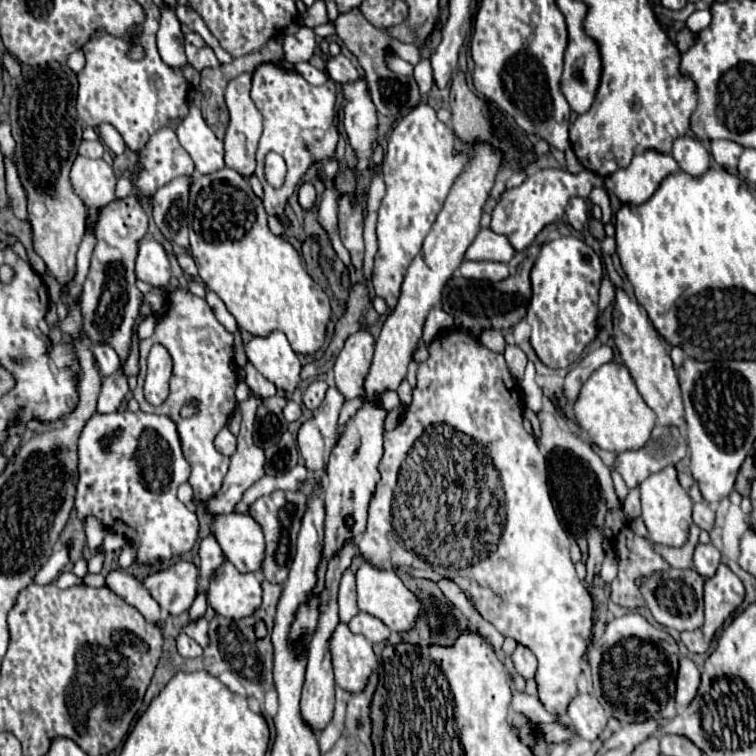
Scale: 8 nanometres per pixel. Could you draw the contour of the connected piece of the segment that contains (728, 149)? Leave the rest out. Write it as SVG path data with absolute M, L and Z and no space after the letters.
M718 139L718 141L712 141L712 151L710 153L720 167L726 167L726 169L734 171L742 151L744 151L742 145L736 145L734 141L728 141L728 139Z

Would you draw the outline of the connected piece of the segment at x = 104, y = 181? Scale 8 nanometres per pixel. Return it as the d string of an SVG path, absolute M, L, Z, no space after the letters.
M78 155L70 171L70 181L86 207L104 207L114 199L116 177L104 159Z

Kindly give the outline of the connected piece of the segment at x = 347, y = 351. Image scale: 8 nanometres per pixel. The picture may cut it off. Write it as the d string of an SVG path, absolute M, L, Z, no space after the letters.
M370 329L352 333L334 363L334 381L346 399L354 399L362 391L364 377L374 355L374 335Z

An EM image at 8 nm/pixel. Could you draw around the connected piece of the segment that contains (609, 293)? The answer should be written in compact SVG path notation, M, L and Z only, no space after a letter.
M610 277L602 278L602 289L600 289L600 307L606 309L608 303L614 301L614 287L612 287L612 281Z

